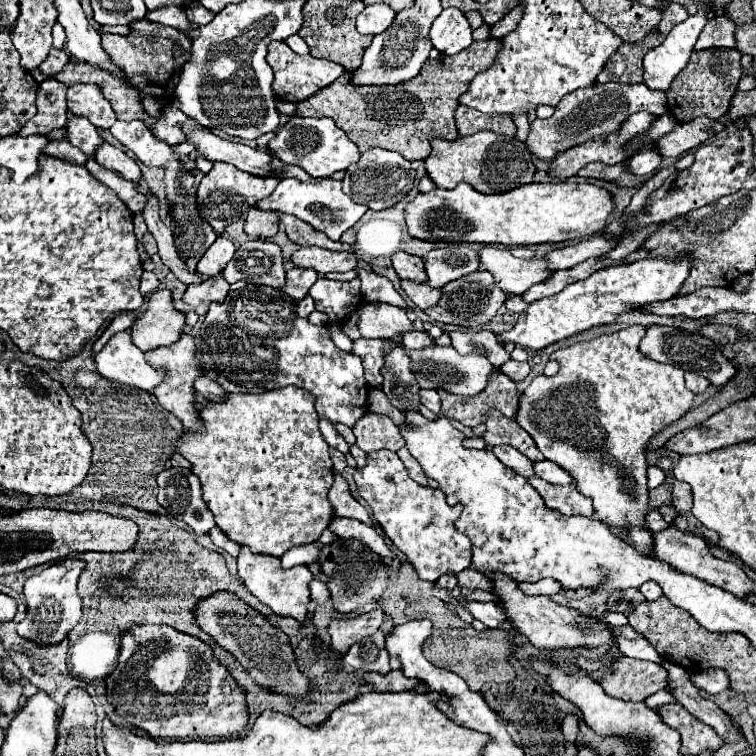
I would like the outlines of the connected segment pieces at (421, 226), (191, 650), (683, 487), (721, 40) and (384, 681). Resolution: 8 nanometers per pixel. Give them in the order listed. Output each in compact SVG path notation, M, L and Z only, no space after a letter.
M532 182L502 194L482 194L470 184L458 184L452 190L436 188L430 194L418 194L406 206L406 224L410 236L430 242L482 242L514 248L590 238L604 232L614 208L612 194L590 182Z
M134 624L130 630L124 630L124 634L120 634L120 660L116 670L106 678L106 696L108 702L114 706L114 710L132 726L138 726L142 730L146 730L152 738L190 738L190 740L206 740L206 738L234 738L238 736L246 726L248 726L248 704L246 704L246 692L236 686L236 680L228 674L228 670L214 658L212 648L202 642L200 638L188 636L168 624Z
M674 482L674 490L672 490L672 506L676 508L678 514L682 512L690 512L692 508L692 492L690 486L684 482Z
M720 14L720 16L712 16L710 22L704 26L698 42L696 42L696 50L704 50L704 48L736 48L736 24L728 18L728 14Z
M392 670L386 676L368 674L368 676L360 676L360 678L362 678L362 682L374 686L374 690L378 690L378 692L406 692L406 690L414 690L416 686L422 684L416 678L406 678L402 674L402 670Z

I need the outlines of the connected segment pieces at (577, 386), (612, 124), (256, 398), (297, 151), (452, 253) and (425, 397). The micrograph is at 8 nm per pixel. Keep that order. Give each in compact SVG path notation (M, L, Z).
M630 326L590 342L580 342L554 352L550 358L560 362L556 376L536 376L522 392L516 422L534 438L540 452L548 458L534 462L534 474L552 484L568 484L574 480L578 492L594 502L594 514L612 534L628 542L638 552L652 556L652 530L646 526L648 486L646 486L646 448L648 442L668 424L692 410L694 394L684 384L684 370L652 362L638 350L644 326Z
M608 82L608 84L594 84L588 88L580 88L580 90L574 90L572 94L566 94L550 118L544 118L544 120L536 118L534 122L530 122L530 134L528 134L526 146L540 160L552 162L560 152L566 152L588 140L606 138L610 134L620 132L620 126L624 124L624 120L634 112L646 110L654 116L666 114L668 112L666 104L668 104L666 92L652 90L644 82L640 84Z
M286 386L274 392L262 392L262 394L242 394L242 392L232 392L228 394L228 402L208 402L202 410L200 416L204 418L206 424L206 432L204 434L192 434L186 432L180 440L176 440L176 448L178 452L192 464L192 472L200 478L202 482L202 498L206 502L206 506L210 508L210 512L216 518L216 526L226 532L234 542L248 546L252 552L258 554L270 554L270 556L282 556L286 550L290 550L292 546L300 546L300 544L310 544L316 542L322 532L328 528L330 520L332 520L332 508L328 502L328 490L332 486L332 478L334 478L334 468L332 468L332 460L328 456L328 444L324 442L320 430L318 430L318 414L314 410L314 398L312 394L308 394L306 390L300 390L296 386Z
M292 116L280 132L268 142L270 150L286 164L296 164L306 170L312 178L326 178L338 170L346 170L350 164L356 164L360 158L360 150L356 144L344 134L342 128L336 126L332 118L302 118Z
M464 244L430 250L424 258L424 268L428 274L428 284L432 288L442 288L456 278L476 272L480 268L480 262L476 258L476 250Z
M420 390L420 402L434 414L440 414L441 399L435 390Z

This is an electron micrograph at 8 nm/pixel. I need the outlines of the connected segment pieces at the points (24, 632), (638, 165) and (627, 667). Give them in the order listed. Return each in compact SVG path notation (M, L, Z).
M66 558L56 564L50 564L40 574L26 580L24 596L26 596L26 604L28 604L28 614L18 624L20 636L30 638L38 644L56 644L56 642L60 642L60 638L64 638L72 630L72 626L80 620L80 614L82 614L80 612L82 602L76 592L76 582L78 582L80 574L84 572L84 568L86 568L84 560Z
M652 146L652 148L644 148L644 150L640 150L638 154L634 154L634 156L630 158L628 168L630 168L632 174L642 176L642 174L654 174L660 164L662 164L662 156L660 156L660 152Z
M622 656L612 664L612 670L600 684L614 698L642 702L668 686L668 672L662 664Z

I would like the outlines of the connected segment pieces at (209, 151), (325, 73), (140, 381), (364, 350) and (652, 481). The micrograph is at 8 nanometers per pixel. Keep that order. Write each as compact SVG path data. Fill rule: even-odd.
M186 118L182 124L182 130L186 134L186 142L196 146L196 154L202 154L204 158L216 162L230 162L236 168L256 174L256 176L274 176L270 170L270 154L258 148L250 148L232 140L224 140L216 134L212 134L208 128L198 124L194 118Z
M272 42L268 46L268 56L266 62L274 68L274 94L280 100L288 100L288 102L300 102L308 96L312 96L314 92L318 92L320 88L332 84L338 76L342 76L346 70L330 60L320 60L314 56L298 56L296 52L290 50L290 46L286 42Z
M128 332L114 334L94 358L96 370L102 378L124 386L140 388L148 394L152 394L152 390L160 386L168 376L168 370L164 366L154 368L146 362L144 352L134 346Z
M360 338L354 342L352 352L356 352L362 358L364 376L370 388L378 388L382 384L380 368L384 366L384 354L388 352L388 342L384 340L366 340Z
M650 466L648 468L648 486L650 488L658 488L660 484L664 484L664 472L658 466Z

